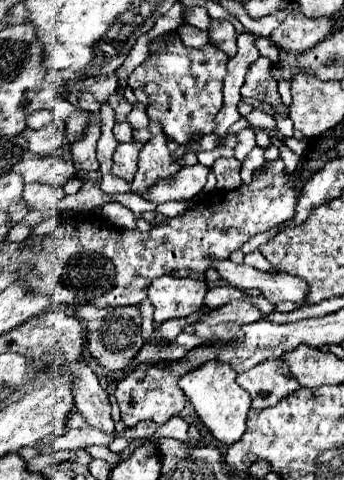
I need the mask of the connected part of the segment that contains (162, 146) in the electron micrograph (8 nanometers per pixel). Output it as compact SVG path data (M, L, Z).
M150 123L150 131L154 139L150 139L138 157L138 171L132 181L132 193L142 195L148 187L156 185L162 179L172 179L178 173L180 165L170 159L170 149L166 147L166 135L162 133L160 125Z

